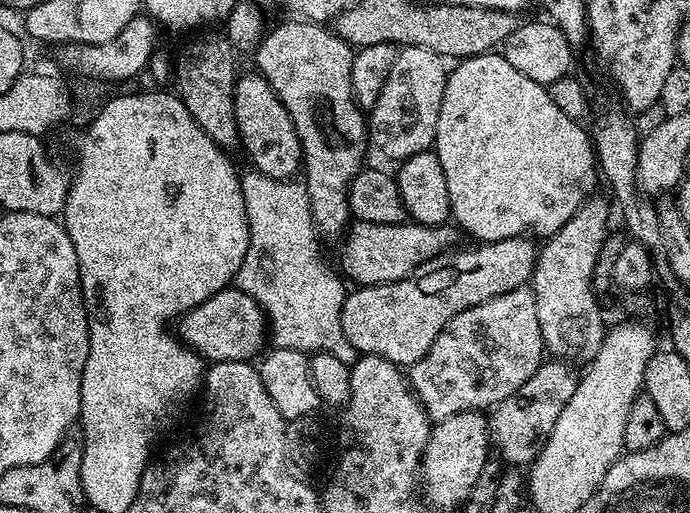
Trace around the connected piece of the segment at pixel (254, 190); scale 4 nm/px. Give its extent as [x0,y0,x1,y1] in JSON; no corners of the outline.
[235,175,357,366]

